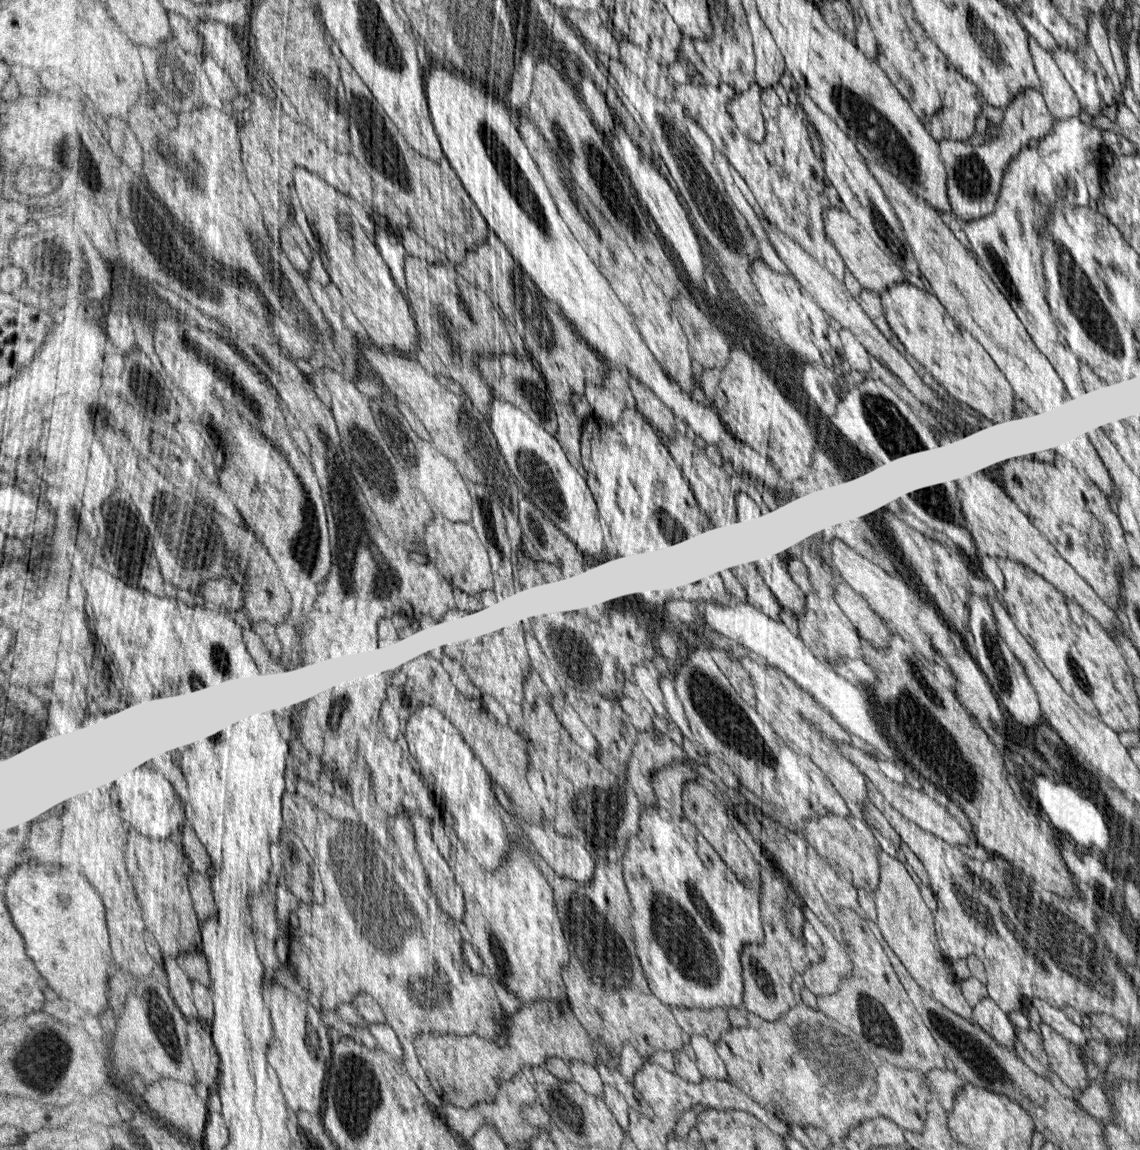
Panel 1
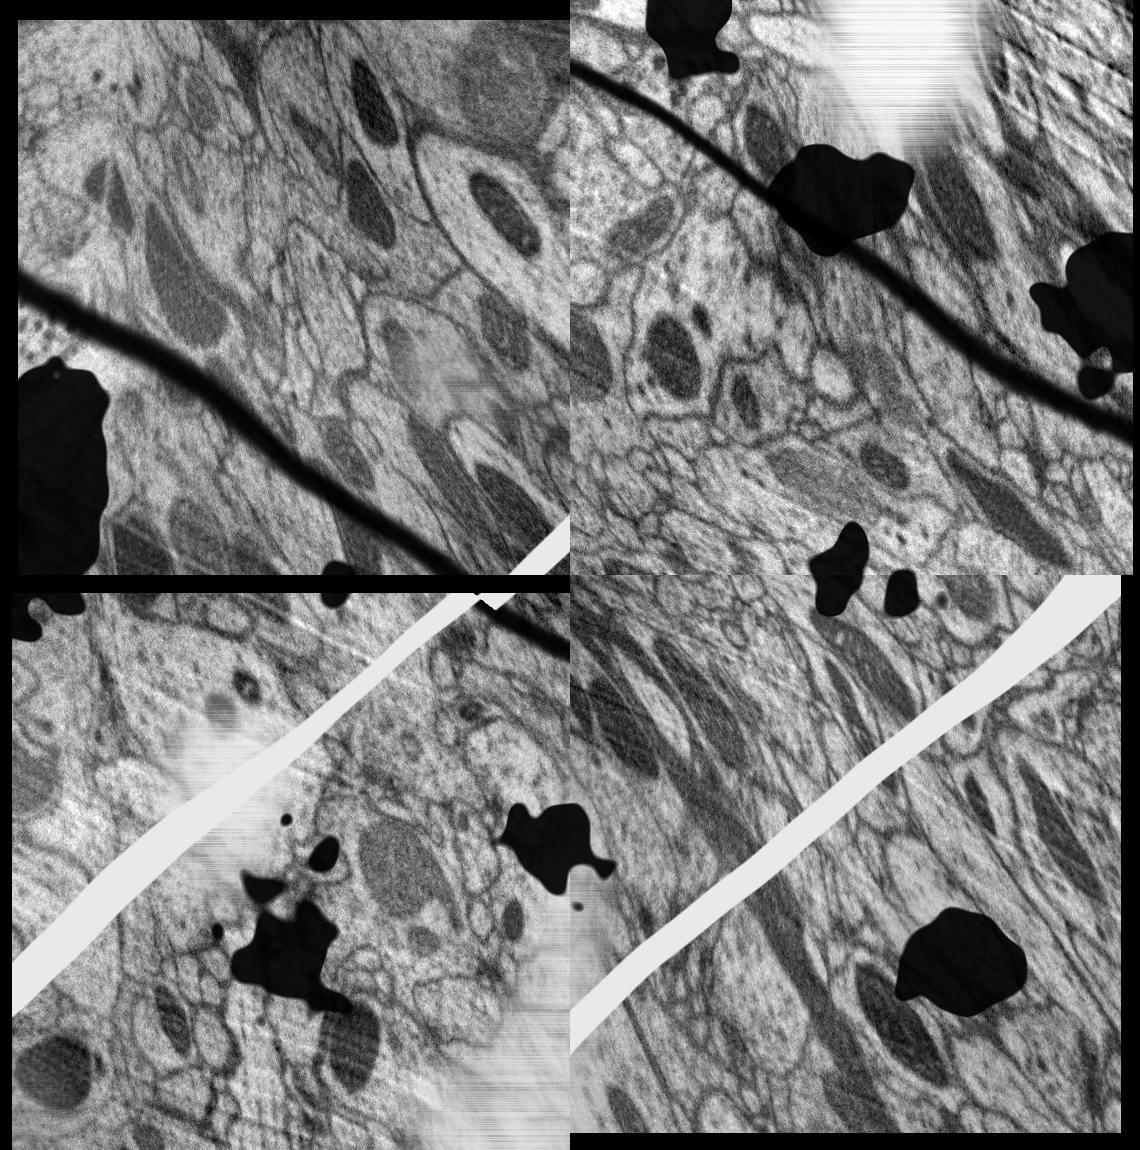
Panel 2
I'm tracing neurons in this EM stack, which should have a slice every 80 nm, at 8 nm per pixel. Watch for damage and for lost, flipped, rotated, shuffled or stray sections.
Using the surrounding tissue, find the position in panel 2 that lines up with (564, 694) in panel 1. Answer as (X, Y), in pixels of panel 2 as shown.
(621, 132)

